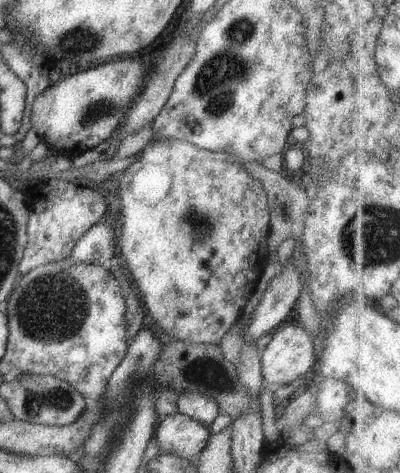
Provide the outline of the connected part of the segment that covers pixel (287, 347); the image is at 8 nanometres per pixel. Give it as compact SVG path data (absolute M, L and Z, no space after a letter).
M285 324L280 326L260 356L260 373L263 384L274 388L275 384L281 386L303 376L307 370L314 369L316 351L317 344L311 340L311 336L301 325Z

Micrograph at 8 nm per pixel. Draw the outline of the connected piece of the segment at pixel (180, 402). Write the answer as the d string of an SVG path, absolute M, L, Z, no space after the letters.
M182 392L176 397L176 407L181 414L209 426L217 414L218 404L200 392Z

